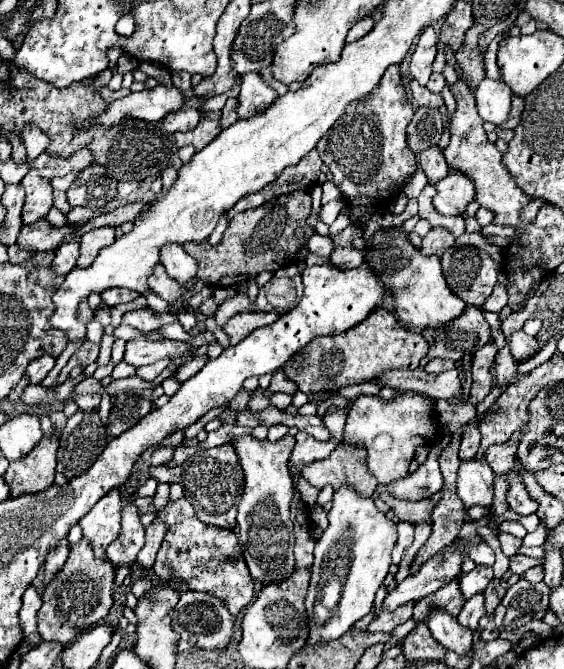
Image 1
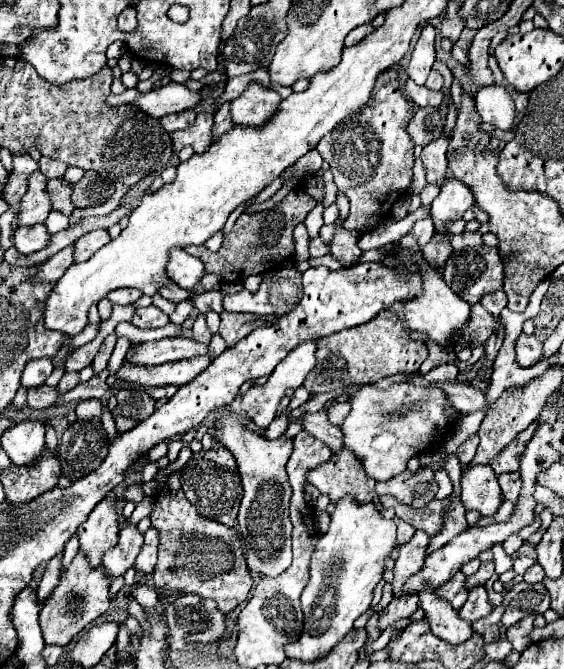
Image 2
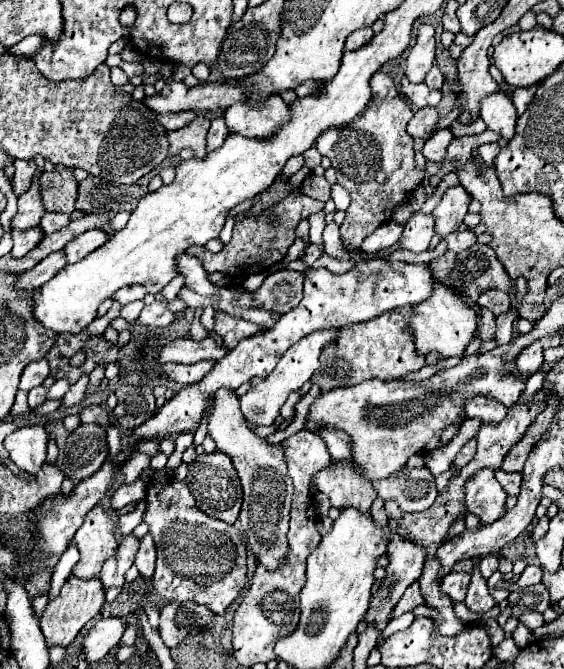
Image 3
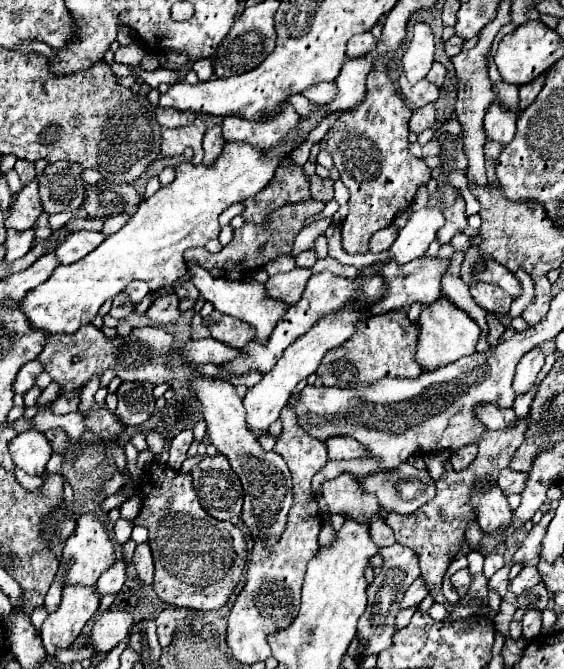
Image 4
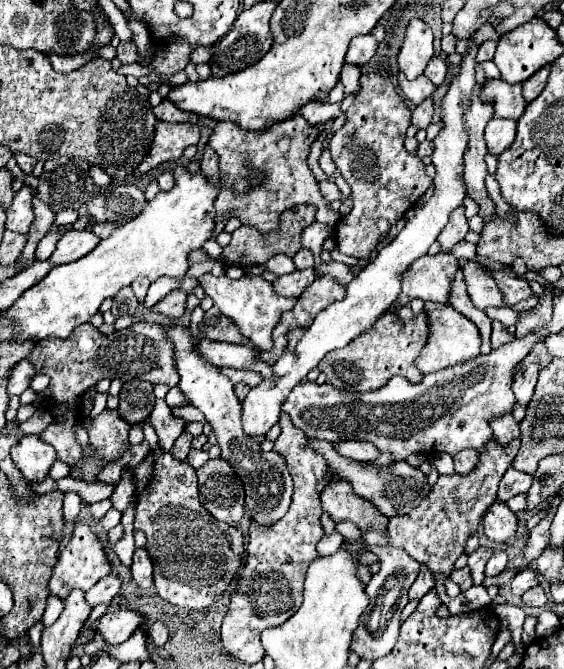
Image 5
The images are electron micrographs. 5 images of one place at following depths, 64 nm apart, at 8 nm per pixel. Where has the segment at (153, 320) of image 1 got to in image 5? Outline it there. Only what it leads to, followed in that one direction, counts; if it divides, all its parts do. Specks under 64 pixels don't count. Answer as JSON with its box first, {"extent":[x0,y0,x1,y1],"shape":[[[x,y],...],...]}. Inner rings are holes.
{"extent":[154,290,188,320],"shape":[[[174,290],[174,292],[166,294],[166,296],[154,306],[154,312],[176,320],[176,318],[180,318],[180,316],[186,312],[186,296],[188,296],[188,294],[180,292],[180,290]]]}

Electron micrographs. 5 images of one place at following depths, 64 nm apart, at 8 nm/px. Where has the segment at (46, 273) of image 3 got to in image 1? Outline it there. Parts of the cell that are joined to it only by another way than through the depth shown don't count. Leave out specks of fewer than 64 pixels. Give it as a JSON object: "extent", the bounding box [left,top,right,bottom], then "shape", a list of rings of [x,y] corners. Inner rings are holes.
{"extent":[54,234,80,274],"shape":[[[76,234],[70,242],[64,242],[64,244],[56,250],[54,272],[56,272],[56,274],[68,274],[72,268],[76,268],[78,256],[80,256],[80,236]]]}

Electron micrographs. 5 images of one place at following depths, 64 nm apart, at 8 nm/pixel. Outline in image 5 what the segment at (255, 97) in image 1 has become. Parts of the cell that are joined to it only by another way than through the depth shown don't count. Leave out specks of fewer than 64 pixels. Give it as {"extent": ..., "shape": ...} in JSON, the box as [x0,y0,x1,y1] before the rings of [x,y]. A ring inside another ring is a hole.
{"extent":[208,114,340,232],"shape":[[[292,114],[290,118],[272,124],[266,130],[244,130],[234,122],[218,122],[208,140],[208,144],[212,144],[212,148],[216,148],[220,156],[220,170],[224,178],[222,192],[216,200],[218,218],[232,212],[232,216],[242,220],[242,224],[254,226],[258,232],[272,232],[278,228],[280,212],[296,204],[314,204],[318,208],[318,222],[324,222],[334,228],[338,224],[340,214],[328,208],[328,202],[320,194],[318,182],[306,164],[310,146],[316,138],[320,136],[316,134],[314,126],[308,124],[300,114]],[[250,168],[262,170],[266,174],[266,180],[260,186],[252,188],[248,194],[234,194],[230,188],[232,180],[236,180],[236,176],[246,174]]]}

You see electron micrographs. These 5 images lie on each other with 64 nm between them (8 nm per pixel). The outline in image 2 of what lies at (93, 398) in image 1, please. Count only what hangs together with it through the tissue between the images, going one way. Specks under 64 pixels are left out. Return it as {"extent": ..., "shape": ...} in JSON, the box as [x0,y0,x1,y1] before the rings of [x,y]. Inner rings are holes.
{"extent":[76,398,102,420],"shape":[[[96,398],[80,400],[78,406],[76,406],[76,414],[78,414],[78,418],[82,418],[82,420],[100,418],[100,412],[102,412],[102,404],[100,404],[100,400],[96,400]]]}

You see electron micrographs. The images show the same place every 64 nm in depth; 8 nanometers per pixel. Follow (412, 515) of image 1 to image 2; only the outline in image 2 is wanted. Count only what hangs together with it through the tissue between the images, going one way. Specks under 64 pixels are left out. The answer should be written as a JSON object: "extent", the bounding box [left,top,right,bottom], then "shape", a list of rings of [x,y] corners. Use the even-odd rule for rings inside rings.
{"extent":[380,496,448,538],"shape":[[[382,496],[380,502],[384,504],[384,508],[388,508],[388,506],[396,508],[396,518],[412,524],[414,528],[422,528],[424,532],[428,532],[430,538],[440,532],[442,510],[448,506],[448,500],[436,500],[436,498],[430,500],[430,504],[426,504],[422,508],[412,508],[408,504],[400,504],[394,496]]]}

